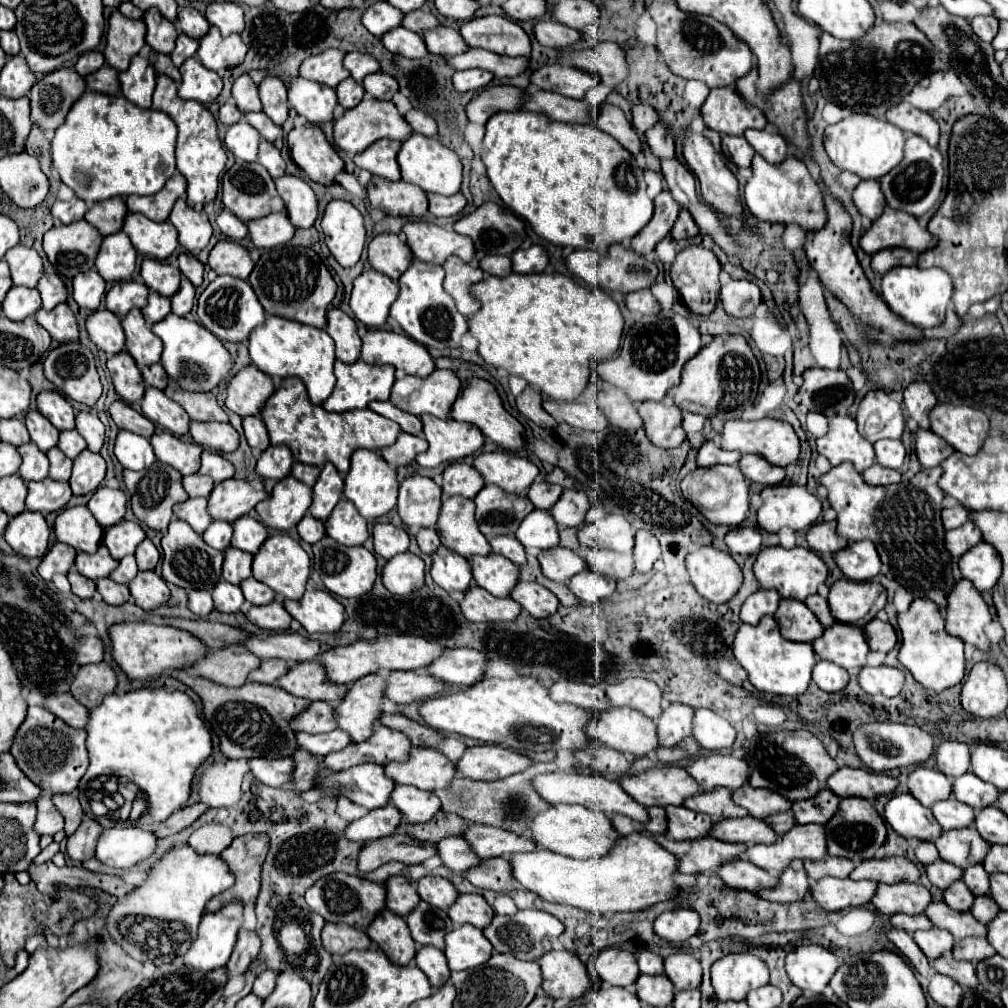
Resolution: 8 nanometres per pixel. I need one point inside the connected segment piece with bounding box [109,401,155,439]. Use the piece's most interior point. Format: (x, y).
(125, 417)

